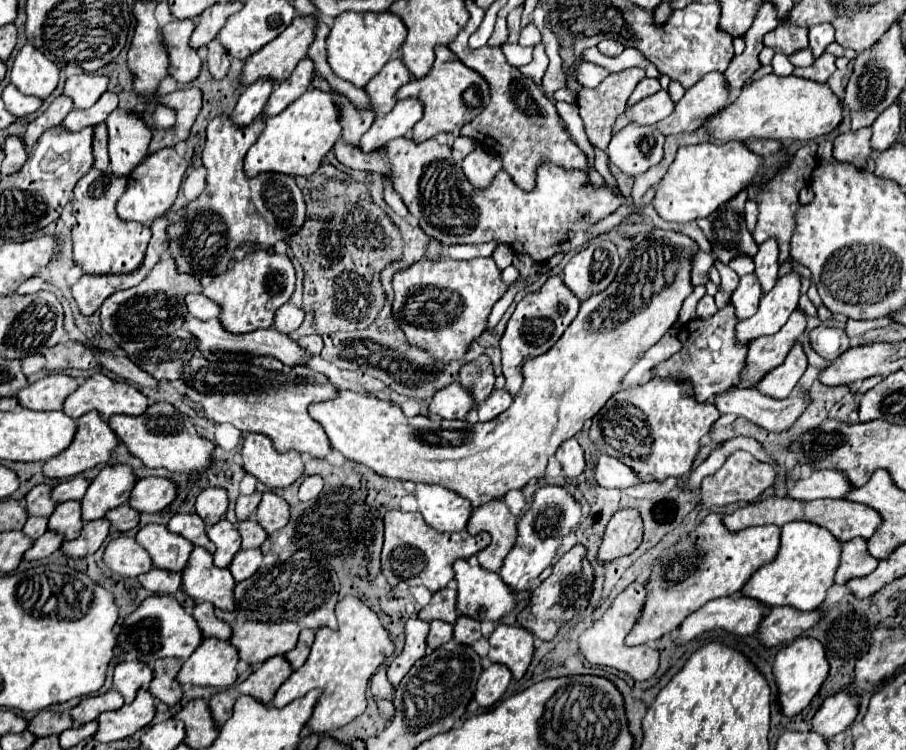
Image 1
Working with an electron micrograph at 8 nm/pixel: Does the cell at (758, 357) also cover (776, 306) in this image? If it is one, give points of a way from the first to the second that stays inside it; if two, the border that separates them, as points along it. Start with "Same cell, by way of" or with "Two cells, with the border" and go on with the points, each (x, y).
Two cells, with the border (750, 343), (757, 338), (779, 332), (783, 324), (789, 319), (789, 316), (798, 309)

